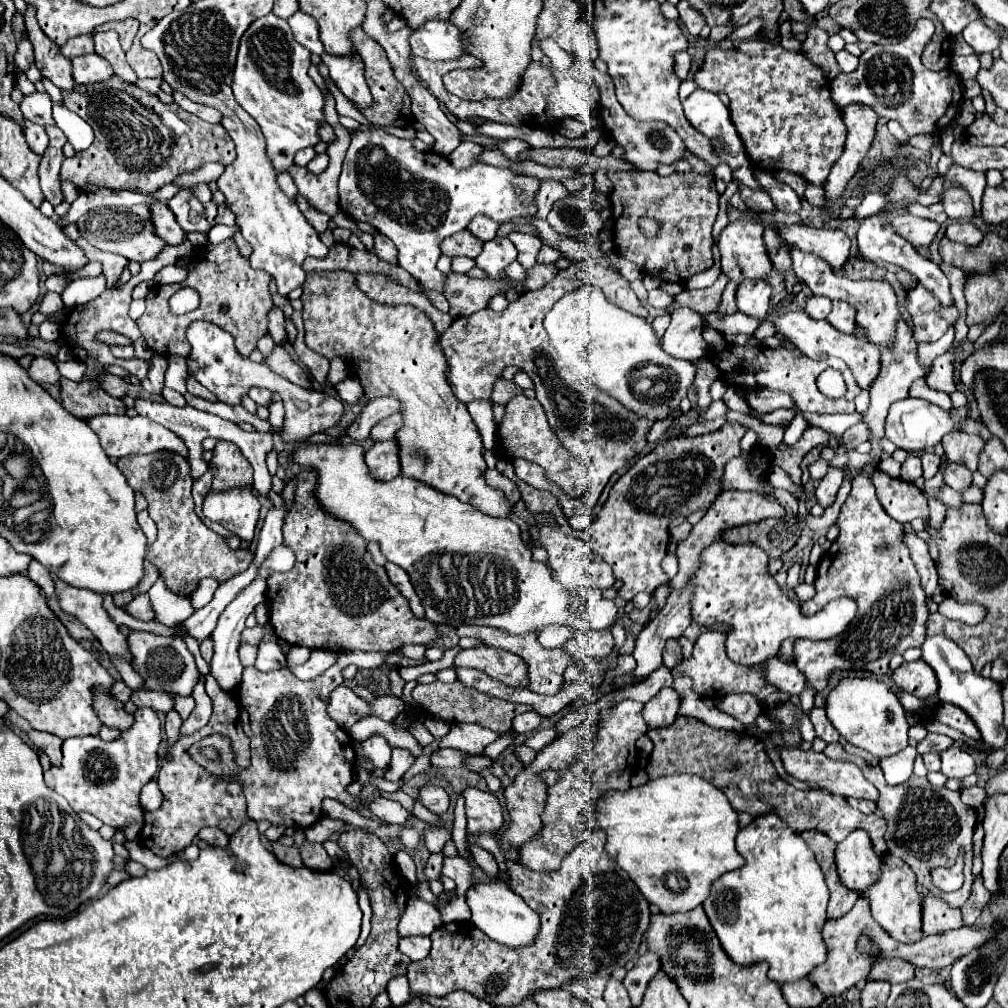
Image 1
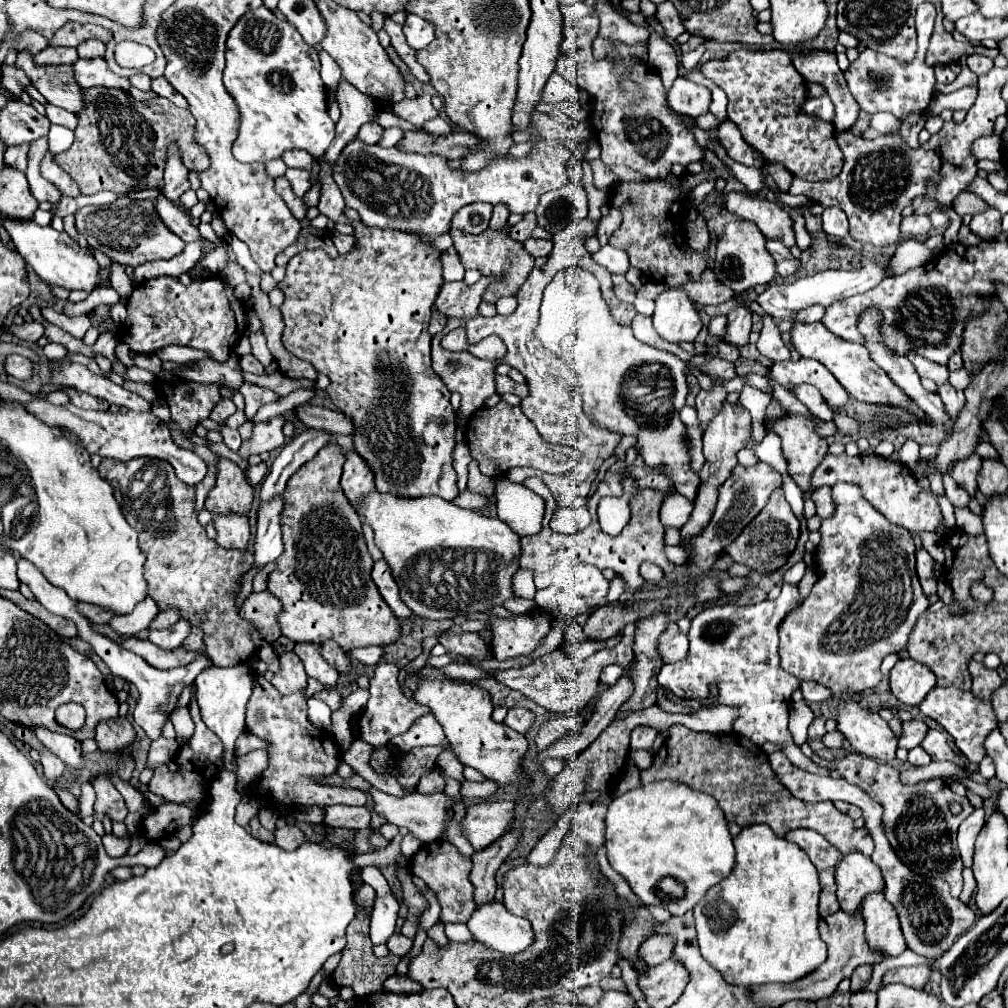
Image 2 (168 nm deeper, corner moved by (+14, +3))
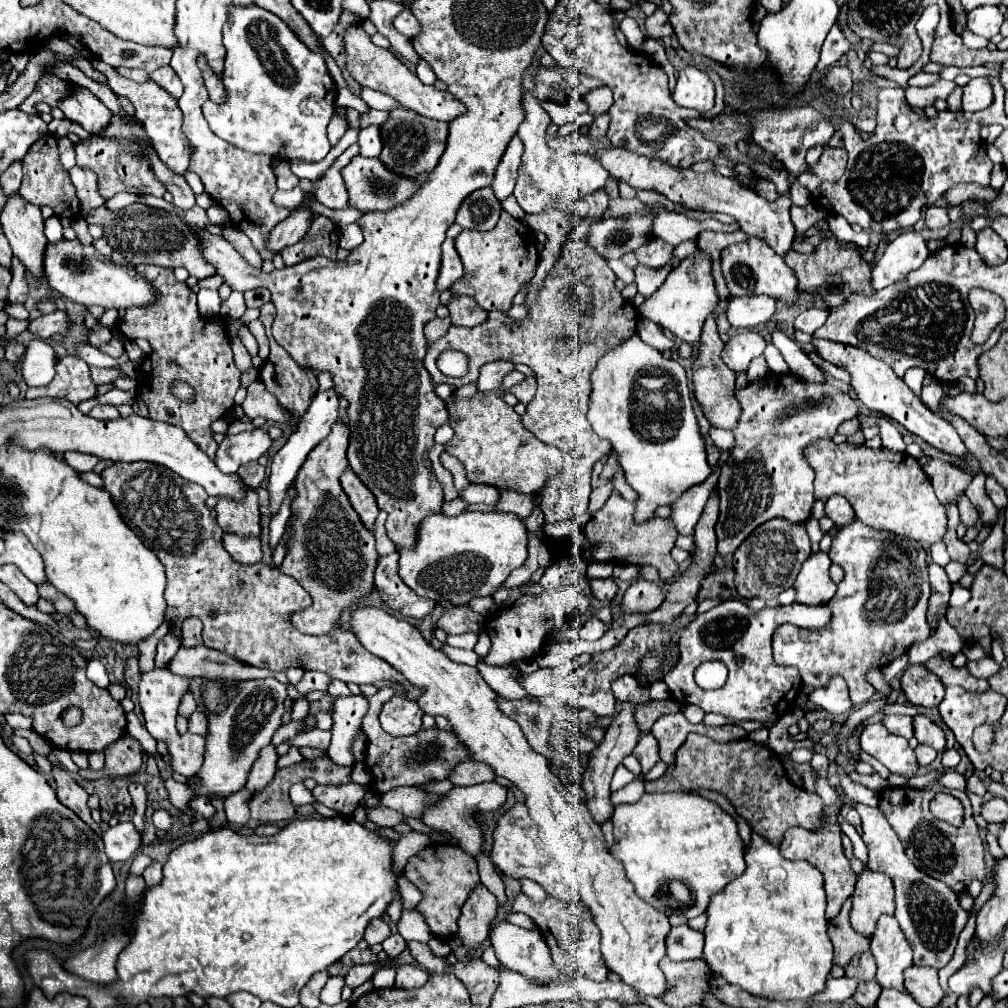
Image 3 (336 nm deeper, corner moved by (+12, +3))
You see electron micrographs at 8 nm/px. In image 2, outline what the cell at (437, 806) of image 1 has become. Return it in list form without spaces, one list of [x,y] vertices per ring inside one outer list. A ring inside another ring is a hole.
[[[428,770],[420,778],[420,782],[416,786],[416,792],[418,794],[436,794],[436,792],[442,792],[442,790],[444,790],[444,780],[438,774],[438,770]]]

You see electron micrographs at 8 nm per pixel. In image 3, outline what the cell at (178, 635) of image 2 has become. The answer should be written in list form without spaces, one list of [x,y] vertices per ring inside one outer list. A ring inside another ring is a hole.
[[[166,634],[160,642],[158,642],[158,648],[156,648],[156,658],[154,658],[154,666],[156,668],[166,668],[168,662],[174,658],[174,654],[178,652],[180,644],[178,644],[178,638],[174,634]]]

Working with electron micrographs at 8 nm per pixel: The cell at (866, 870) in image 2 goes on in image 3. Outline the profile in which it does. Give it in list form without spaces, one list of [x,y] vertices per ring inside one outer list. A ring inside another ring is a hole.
[[[864,870],[858,876],[856,890],[852,896],[850,922],[852,928],[866,938],[876,930],[876,922],[882,914],[894,914],[894,888],[888,876]]]

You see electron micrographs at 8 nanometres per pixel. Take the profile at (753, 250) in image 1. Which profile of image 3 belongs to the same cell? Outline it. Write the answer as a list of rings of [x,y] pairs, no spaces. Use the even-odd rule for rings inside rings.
[[[748,238],[746,242],[732,244],[722,252],[722,272],[728,284],[728,290],[732,296],[754,296],[754,294],[764,294],[772,296],[774,300],[784,302],[786,306],[796,304],[800,288],[798,288],[798,278],[794,270],[784,262],[784,258],[776,256],[764,240],[758,238]]]

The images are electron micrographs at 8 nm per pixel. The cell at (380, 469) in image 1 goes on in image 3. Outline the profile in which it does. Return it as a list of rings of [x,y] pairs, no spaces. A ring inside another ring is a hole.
[[[350,468],[342,474],[340,482],[342,482],[342,488],[344,488],[352,508],[358,512],[362,524],[368,530],[374,530],[374,522],[376,522],[376,516],[378,516],[378,506],[376,506],[376,498],[372,496],[372,492],[360,482],[360,478],[356,478],[356,474]]]

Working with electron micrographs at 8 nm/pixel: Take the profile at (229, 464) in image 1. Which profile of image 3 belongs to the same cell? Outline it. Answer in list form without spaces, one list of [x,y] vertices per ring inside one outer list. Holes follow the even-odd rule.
[[[248,490],[244,502],[232,502],[228,498],[220,498],[216,504],[216,520],[228,534],[252,536],[260,538],[260,512],[258,512],[258,494]]]

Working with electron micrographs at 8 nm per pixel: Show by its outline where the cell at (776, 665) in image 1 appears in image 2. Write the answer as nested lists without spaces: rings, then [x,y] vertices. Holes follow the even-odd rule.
[[[800,682],[800,692],[806,702],[822,702],[832,698],[832,692],[816,682]]]

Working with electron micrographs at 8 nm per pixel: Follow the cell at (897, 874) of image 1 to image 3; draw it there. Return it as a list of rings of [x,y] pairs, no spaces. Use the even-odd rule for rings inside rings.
[[[880,916],[870,950],[878,964],[878,984],[904,992],[904,970],[912,966],[912,948],[902,936],[894,916]]]

